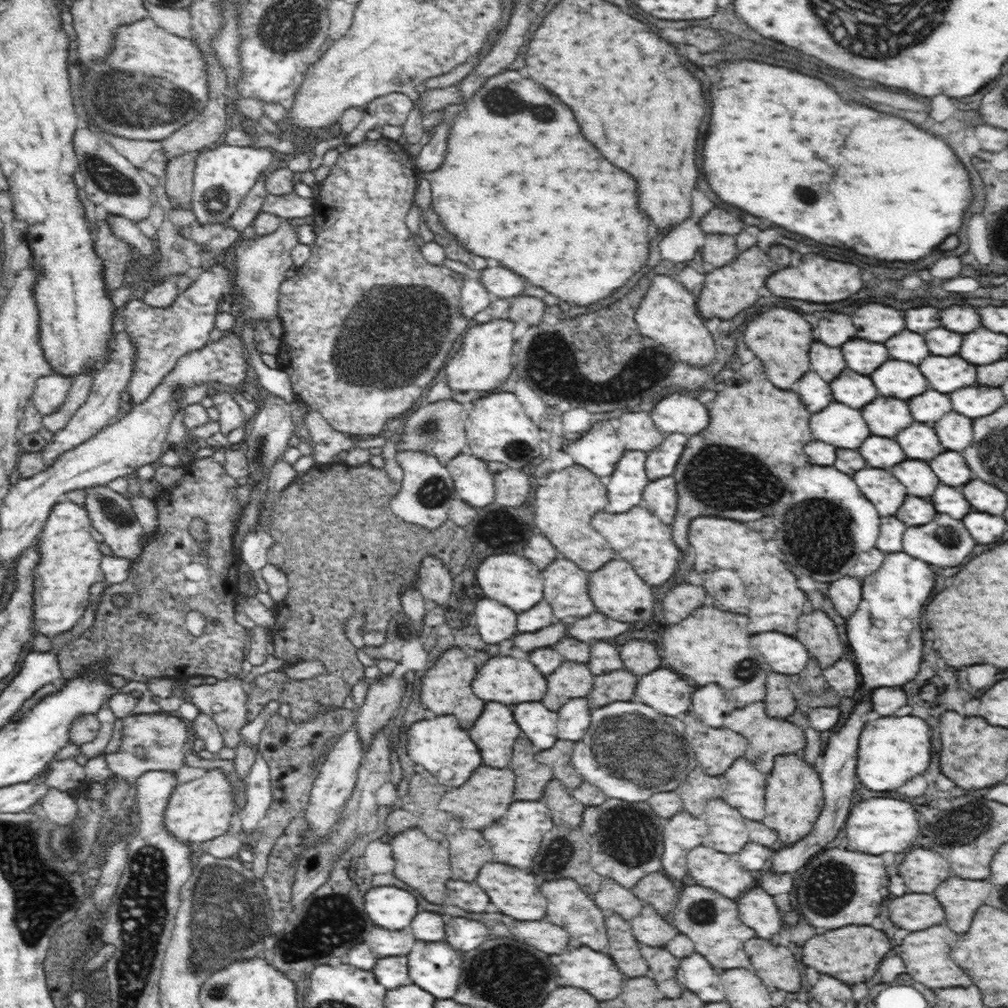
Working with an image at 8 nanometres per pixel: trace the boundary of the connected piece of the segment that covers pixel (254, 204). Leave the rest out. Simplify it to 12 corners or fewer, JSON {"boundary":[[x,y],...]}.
{"boundary":[[264,178],[252,186],[224,226],[244,232],[267,195]]}

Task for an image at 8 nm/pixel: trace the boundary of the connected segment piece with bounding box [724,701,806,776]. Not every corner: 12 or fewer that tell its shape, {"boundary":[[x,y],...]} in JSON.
{"boundary":[[764,701],[733,708],[724,728],[748,738],[746,758],[766,776],[776,756],[802,754],[806,735],[768,716]]}

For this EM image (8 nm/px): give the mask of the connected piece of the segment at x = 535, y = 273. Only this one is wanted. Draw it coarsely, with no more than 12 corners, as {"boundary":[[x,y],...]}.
{"boundary":[[530,77],[451,123],[433,210],[588,306],[648,258],[630,178]]}

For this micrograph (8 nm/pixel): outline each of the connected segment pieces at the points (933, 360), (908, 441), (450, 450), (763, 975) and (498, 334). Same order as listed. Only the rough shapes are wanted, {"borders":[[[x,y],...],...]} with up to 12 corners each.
{"borders":[[[928,356],[920,364],[942,394],[974,386],[976,366],[960,356]],[[915,420],[894,436],[908,459],[947,451],[929,423]],[[452,399],[410,417],[397,452],[426,452],[446,468],[468,449],[469,413]],[[752,938],[745,953],[772,990],[798,992],[800,970],[790,949]],[[514,321],[472,323],[443,366],[458,392],[494,392],[513,368]]]}

